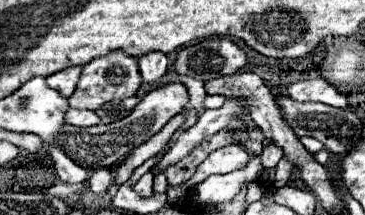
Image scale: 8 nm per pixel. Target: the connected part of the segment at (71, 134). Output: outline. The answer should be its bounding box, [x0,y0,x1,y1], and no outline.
[57,83,189,171]

